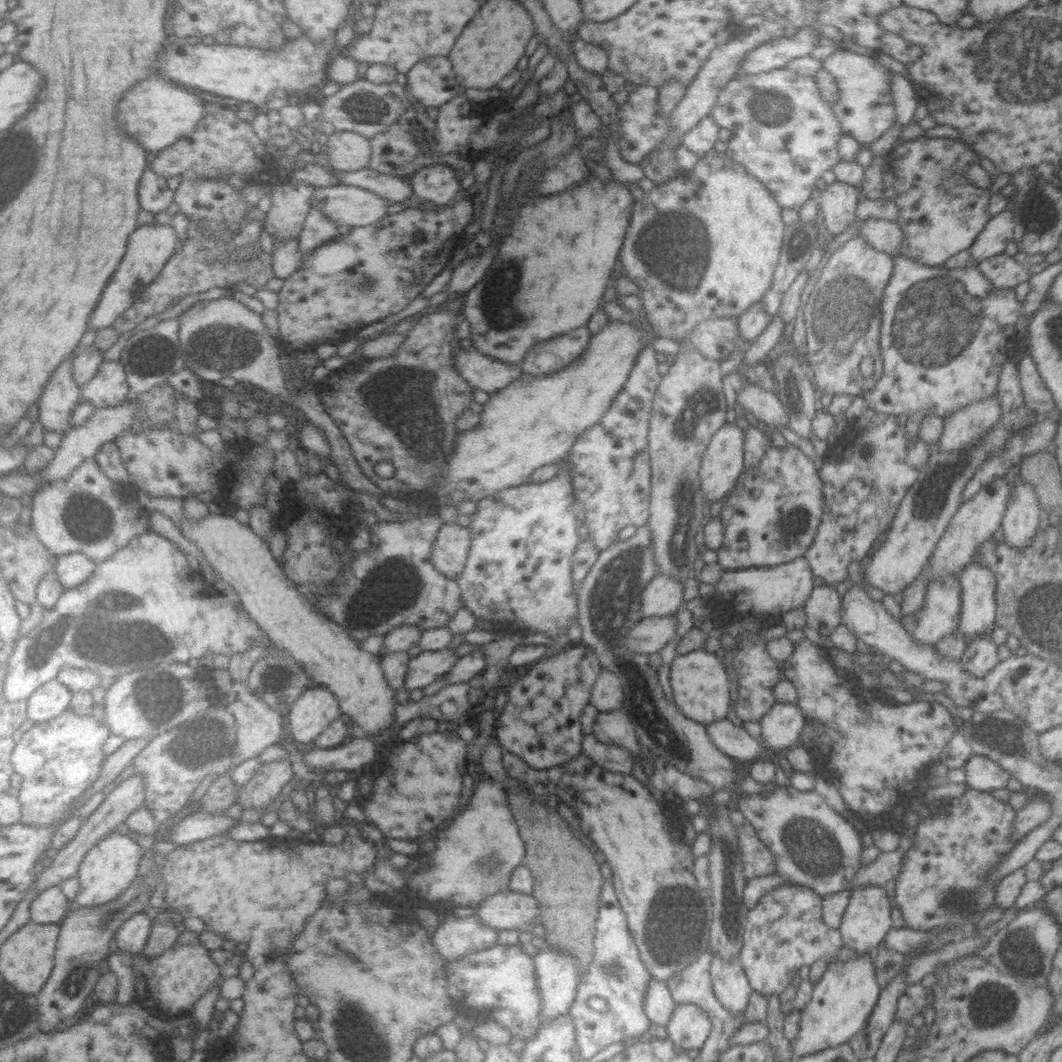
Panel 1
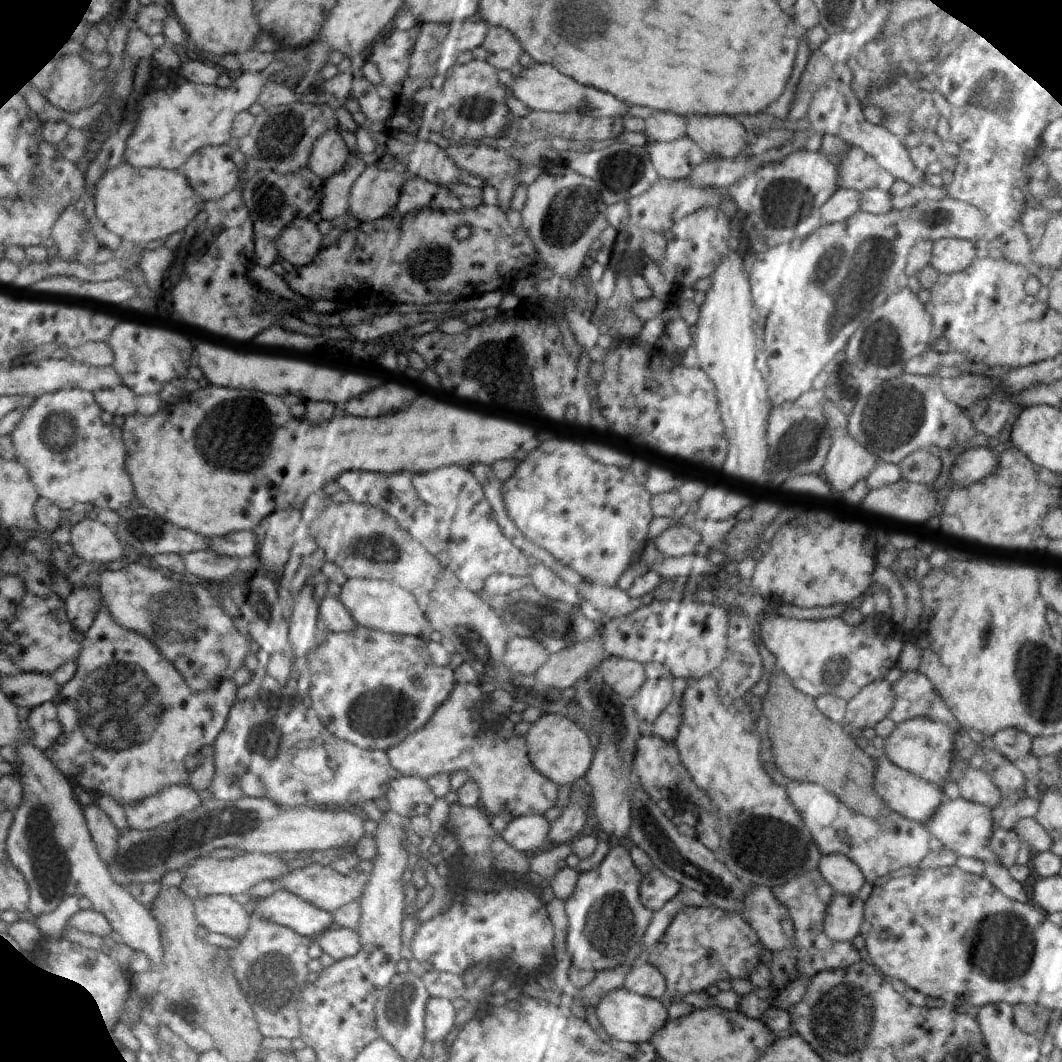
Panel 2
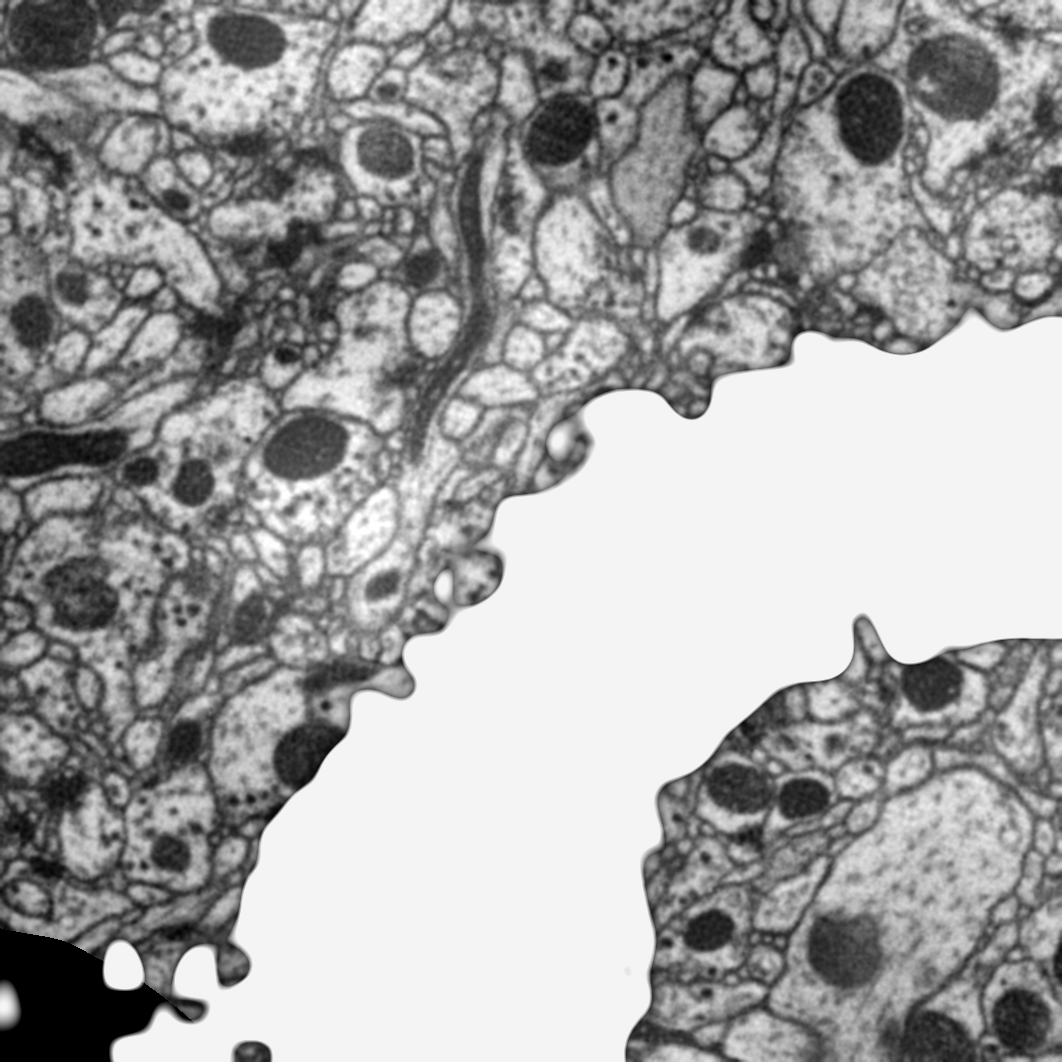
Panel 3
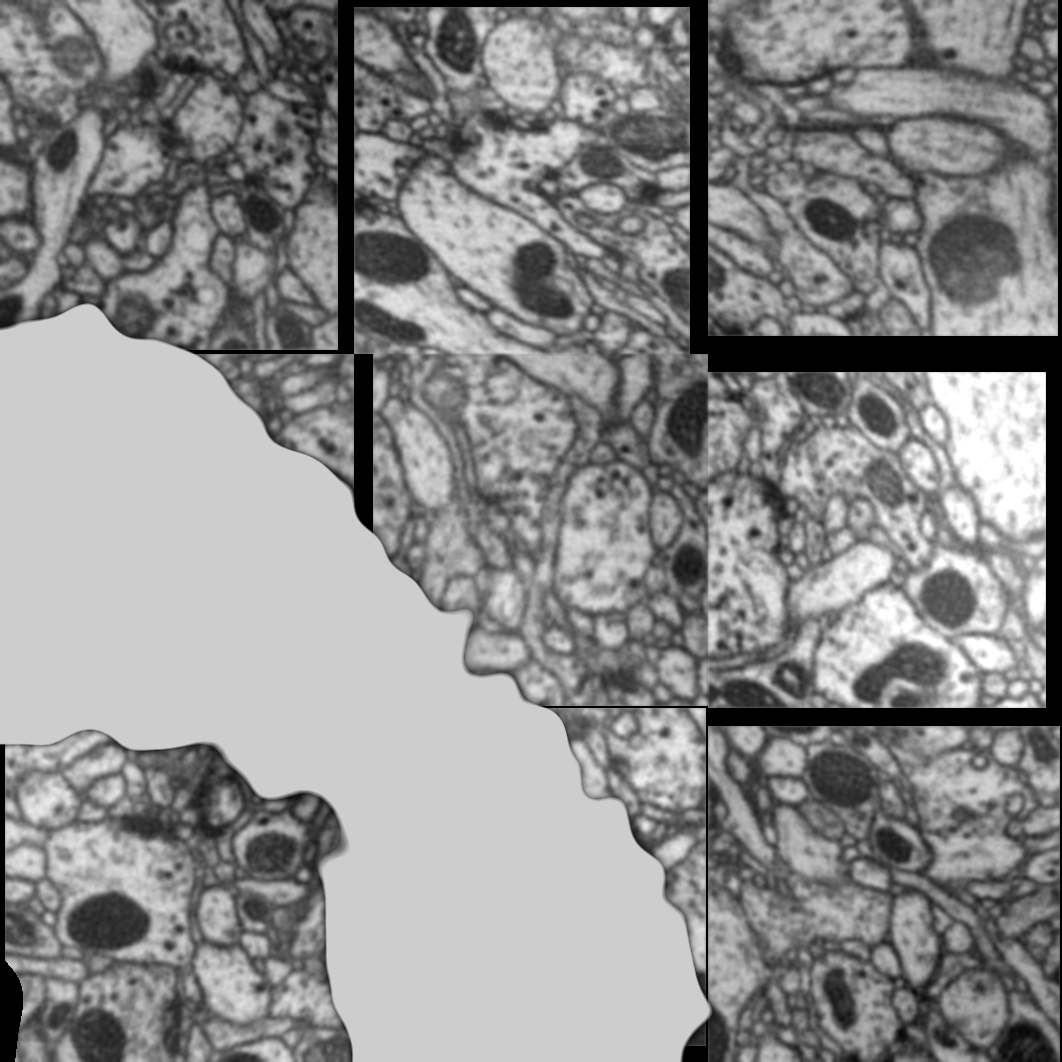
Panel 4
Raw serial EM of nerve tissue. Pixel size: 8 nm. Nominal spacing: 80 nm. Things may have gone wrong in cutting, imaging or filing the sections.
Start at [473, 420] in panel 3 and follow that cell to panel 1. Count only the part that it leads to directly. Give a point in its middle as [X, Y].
[662, 597]

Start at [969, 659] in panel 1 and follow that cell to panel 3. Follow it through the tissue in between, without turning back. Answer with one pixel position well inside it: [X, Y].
[146, 280]

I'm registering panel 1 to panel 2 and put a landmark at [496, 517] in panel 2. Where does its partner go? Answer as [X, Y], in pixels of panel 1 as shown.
[579, 498]

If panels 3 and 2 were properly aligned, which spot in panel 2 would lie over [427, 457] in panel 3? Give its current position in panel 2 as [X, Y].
[484, 636]

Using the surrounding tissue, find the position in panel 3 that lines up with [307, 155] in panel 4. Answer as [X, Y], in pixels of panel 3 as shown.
[203, 842]

